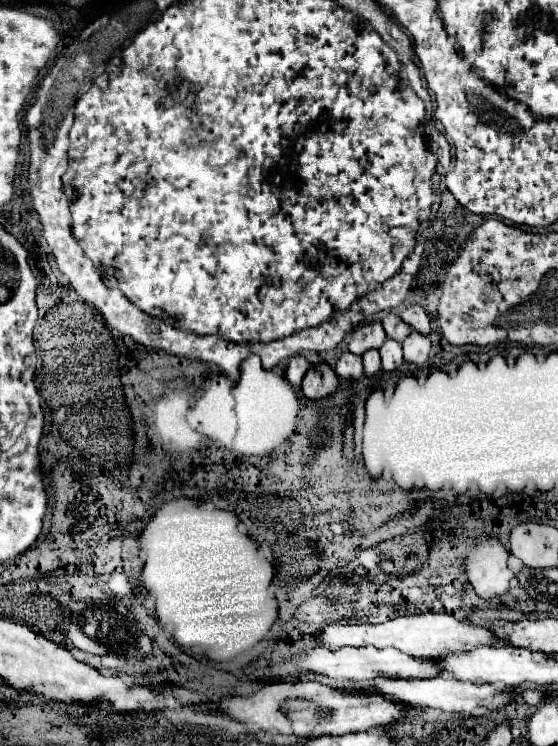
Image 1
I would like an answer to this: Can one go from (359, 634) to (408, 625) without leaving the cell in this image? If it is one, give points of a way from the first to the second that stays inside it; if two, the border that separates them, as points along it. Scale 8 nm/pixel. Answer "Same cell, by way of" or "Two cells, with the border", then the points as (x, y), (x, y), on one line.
Same cell, by way of (364, 636)

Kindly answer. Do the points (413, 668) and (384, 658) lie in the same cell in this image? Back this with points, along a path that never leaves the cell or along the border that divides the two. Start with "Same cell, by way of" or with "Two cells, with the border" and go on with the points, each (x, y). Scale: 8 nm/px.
Same cell, by way of (398, 661)

